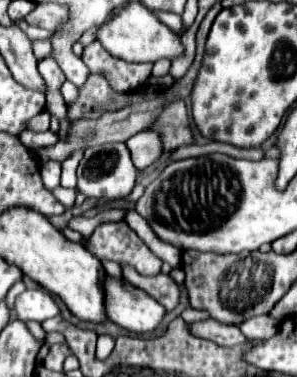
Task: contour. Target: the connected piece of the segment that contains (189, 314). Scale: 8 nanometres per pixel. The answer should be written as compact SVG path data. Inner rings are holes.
M187 308L187 310L181 314L181 318L183 318L185 322L193 324L193 322L199 322L199 320L209 320L211 316L209 316L205 310L193 310L193 308Z

